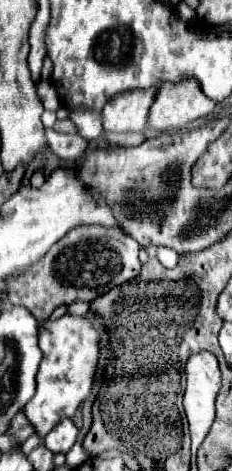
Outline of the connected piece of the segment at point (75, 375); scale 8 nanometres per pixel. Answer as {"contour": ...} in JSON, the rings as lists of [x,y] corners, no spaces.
{"contour":[[[64,314],[58,320],[46,320],[40,328],[40,348],[44,352],[40,370],[36,374],[36,394],[30,398],[30,402],[24,408],[26,420],[34,426],[34,434],[38,434],[40,438],[44,438],[50,428],[54,428],[54,424],[58,424],[58,420],[62,418],[72,418],[76,414],[76,410],[80,408],[80,404],[86,400],[86,396],[90,394],[92,382],[94,382],[94,370],[96,370],[96,362],[98,362],[98,340],[100,340],[102,332],[98,326],[94,326],[94,322],[86,316],[78,318],[78,316],[70,316]]]}

